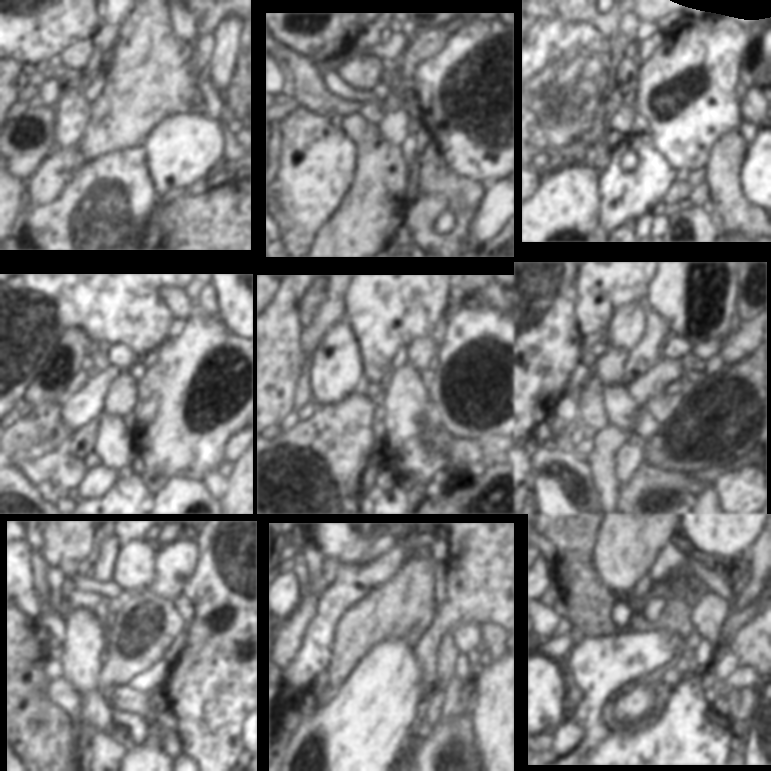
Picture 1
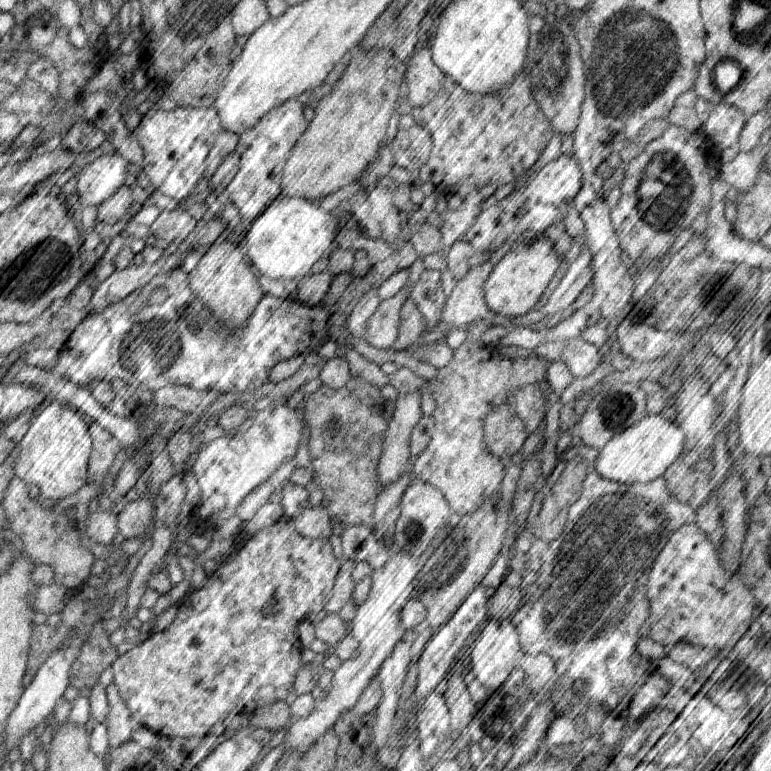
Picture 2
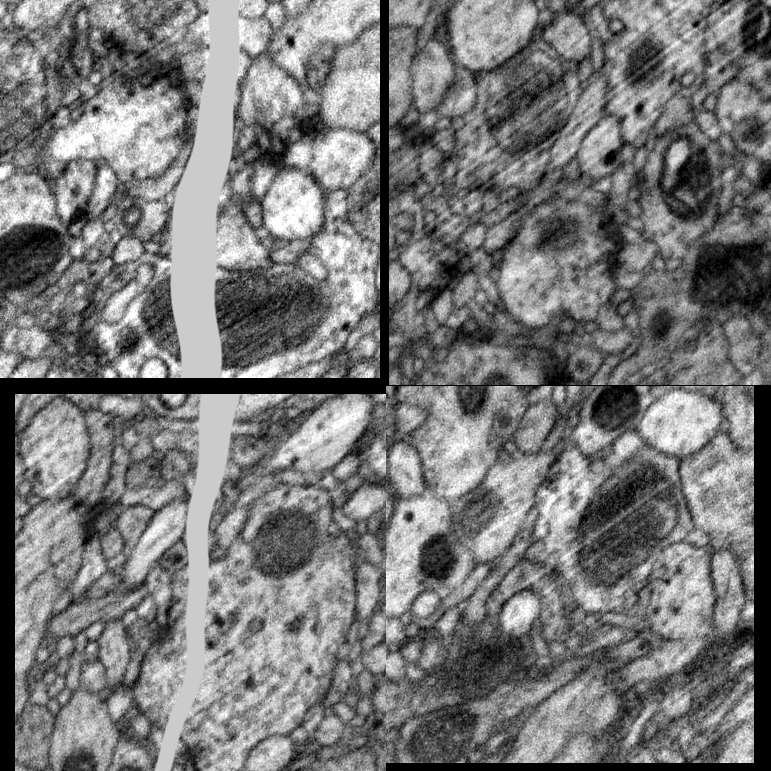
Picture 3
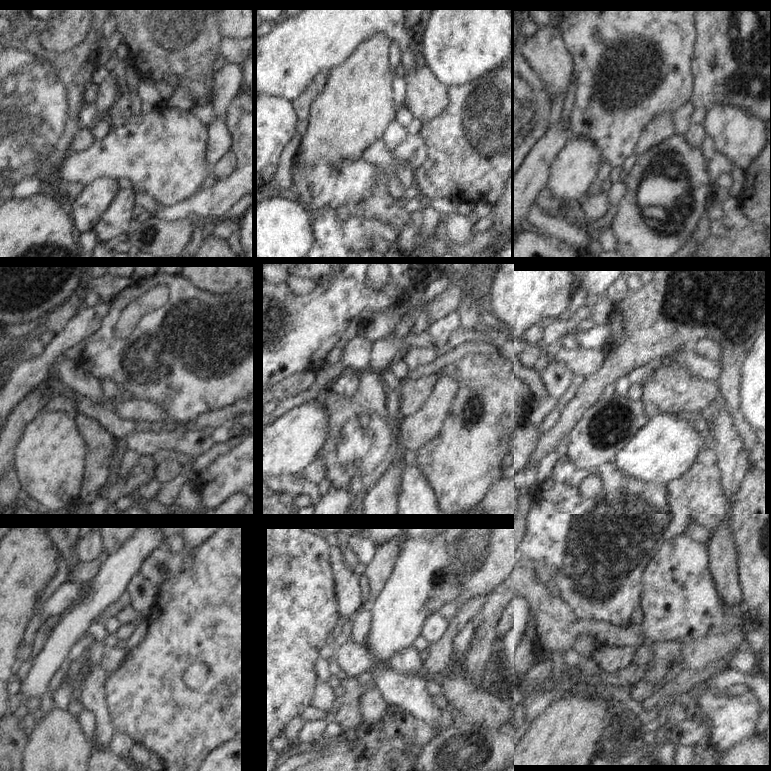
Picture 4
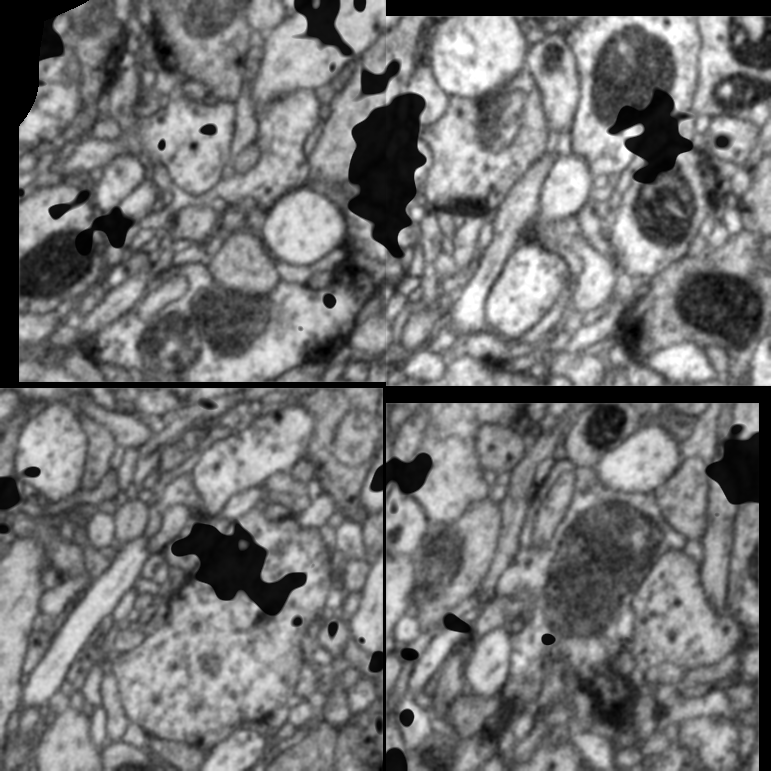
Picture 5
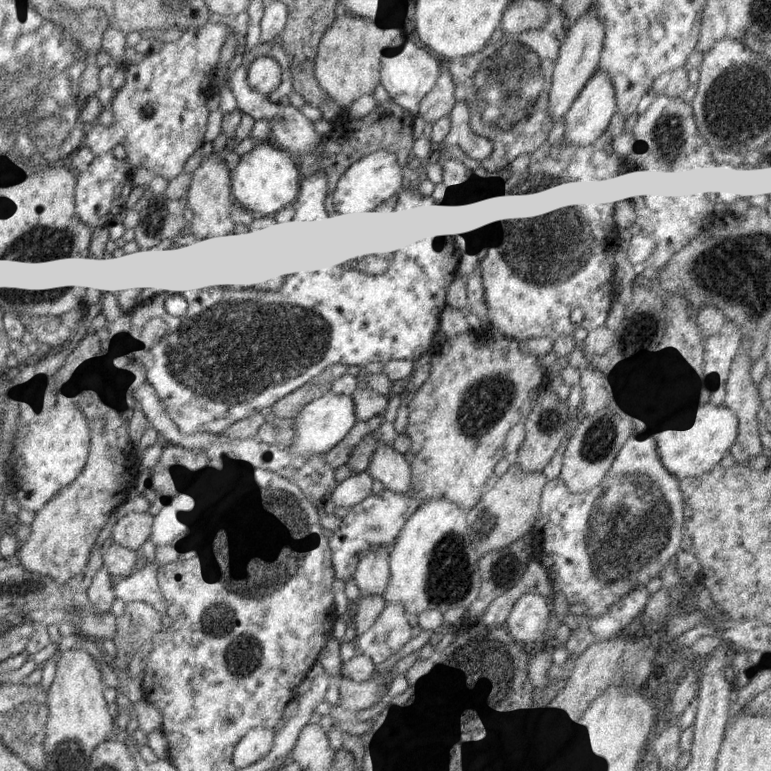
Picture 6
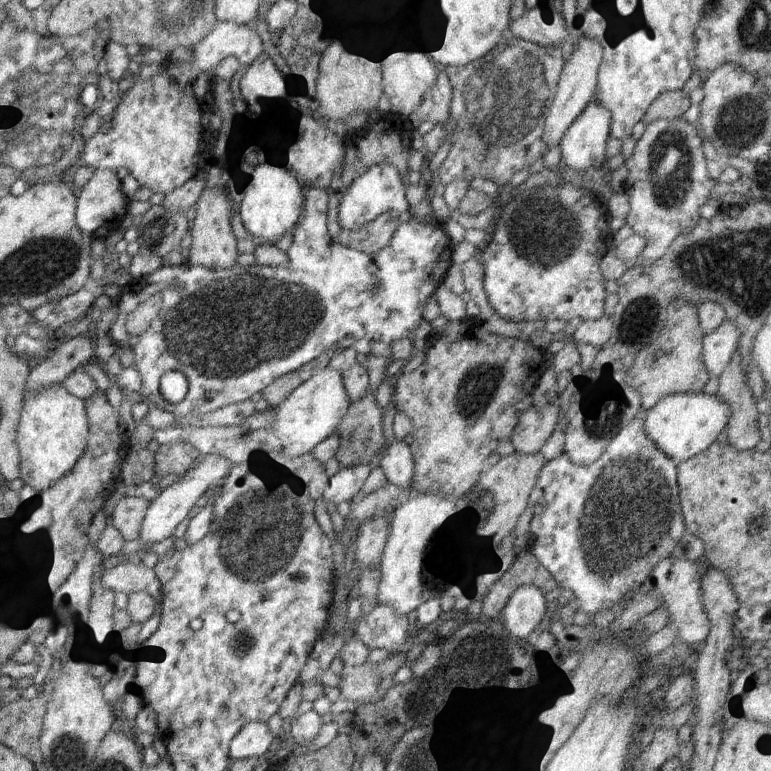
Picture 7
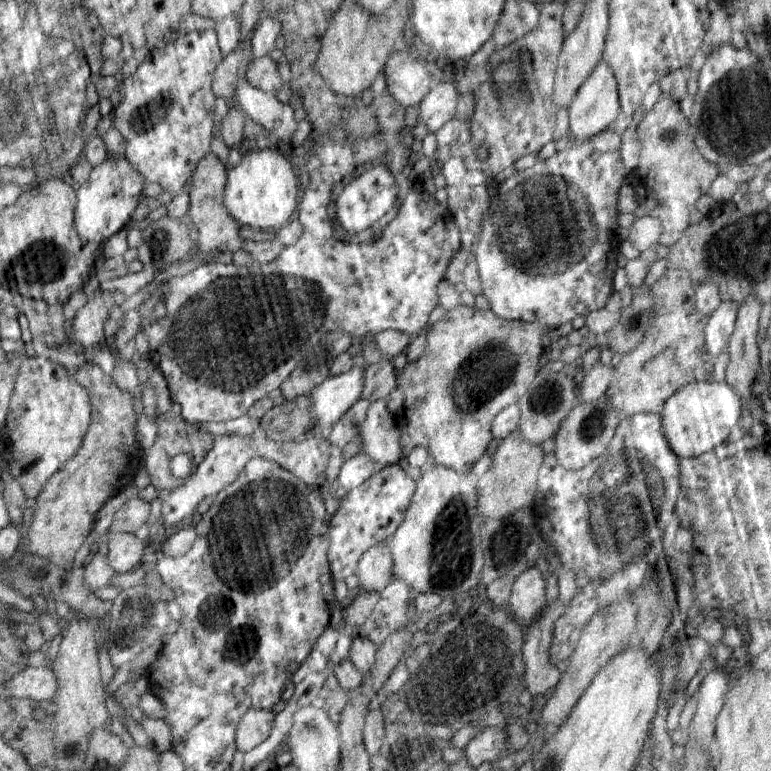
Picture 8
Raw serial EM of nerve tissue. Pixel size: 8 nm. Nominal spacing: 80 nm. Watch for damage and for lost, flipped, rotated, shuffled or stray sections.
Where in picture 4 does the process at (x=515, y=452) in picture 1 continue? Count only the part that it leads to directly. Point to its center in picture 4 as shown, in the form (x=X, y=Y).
(x=226, y=767)

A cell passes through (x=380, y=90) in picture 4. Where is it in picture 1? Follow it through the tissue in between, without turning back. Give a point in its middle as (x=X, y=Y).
(x=630, y=538)

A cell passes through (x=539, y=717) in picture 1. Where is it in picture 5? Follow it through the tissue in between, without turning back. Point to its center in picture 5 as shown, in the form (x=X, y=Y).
(x=303, y=227)

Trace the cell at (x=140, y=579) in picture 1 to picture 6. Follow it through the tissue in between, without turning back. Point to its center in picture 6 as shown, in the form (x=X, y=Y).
(x=120, y=562)

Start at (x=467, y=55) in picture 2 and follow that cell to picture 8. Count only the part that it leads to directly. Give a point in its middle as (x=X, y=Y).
(x=455, y=11)

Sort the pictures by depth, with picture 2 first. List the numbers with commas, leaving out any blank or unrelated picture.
2, 5, 4, 3, 7, 6, 8, 1

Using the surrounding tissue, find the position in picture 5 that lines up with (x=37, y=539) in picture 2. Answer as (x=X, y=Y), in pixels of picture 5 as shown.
(x=34, y=541)

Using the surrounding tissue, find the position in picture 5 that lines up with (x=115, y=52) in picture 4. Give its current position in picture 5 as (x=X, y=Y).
(x=139, y=38)

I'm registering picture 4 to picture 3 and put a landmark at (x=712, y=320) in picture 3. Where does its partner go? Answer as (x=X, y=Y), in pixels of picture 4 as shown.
(x=682, y=332)

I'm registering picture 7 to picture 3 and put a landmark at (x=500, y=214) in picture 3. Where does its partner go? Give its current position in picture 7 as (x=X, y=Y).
(x=483, y=213)

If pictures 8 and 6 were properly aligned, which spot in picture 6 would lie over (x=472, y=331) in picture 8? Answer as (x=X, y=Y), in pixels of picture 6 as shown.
(x=474, y=352)

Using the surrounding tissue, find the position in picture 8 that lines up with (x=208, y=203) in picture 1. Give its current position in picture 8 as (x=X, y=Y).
(x=729, y=467)

